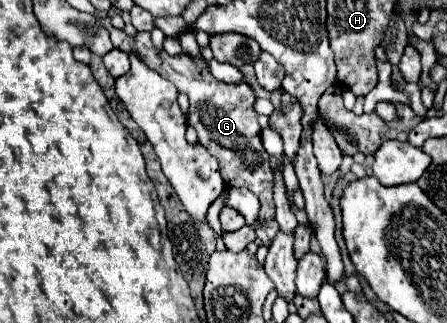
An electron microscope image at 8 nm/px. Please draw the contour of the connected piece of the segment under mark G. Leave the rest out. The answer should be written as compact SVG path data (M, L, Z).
M100 18L102 26L110 30L110 38L114 48L120 48L124 52L136 50L140 58L156 70L162 78L174 82L174 86L180 92L186 92L190 98L190 108L188 108L188 124L198 132L198 142L220 162L220 174L222 180L226 180L228 186L238 188L244 186L252 190L260 198L260 218L258 222L272 220L274 218L274 172L270 170L268 164L268 154L256 152L252 148L242 148L242 146L262 146L260 140L260 126L256 120L254 112L254 92L246 82L238 84L226 84L216 80L210 70L208 62L204 58L192 58L186 52L180 52L176 56L166 54L164 50L154 48L150 40L150 32L136 32L134 36L128 36L124 30L116 30L110 24L110 18Z

